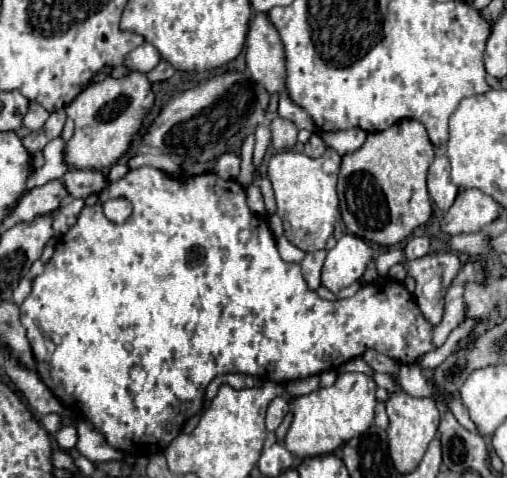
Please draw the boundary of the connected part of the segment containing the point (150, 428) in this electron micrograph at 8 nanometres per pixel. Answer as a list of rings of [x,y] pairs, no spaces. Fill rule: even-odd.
[[[143,166],[137,170],[127,172],[125,178],[111,182],[105,190],[99,194],[99,202],[95,206],[85,206],[75,222],[75,226],[69,228],[69,232],[57,242],[55,254],[51,262],[47,262],[45,272],[33,280],[33,290],[25,298],[25,302],[19,306],[21,310],[21,324],[27,330],[27,338],[31,342],[35,360],[37,360],[37,374],[45,382],[45,386],[67,406],[75,406],[75,410],[93,422],[93,426],[107,438],[107,442],[129,454],[159,454],[169,446],[169,442],[177,436],[181,420],[187,420],[195,416],[203,408],[205,388],[215,376],[227,374],[227,372],[243,372],[251,376],[259,376],[261,380],[275,380],[275,382],[291,382],[309,378],[315,374],[321,374],[325,370],[335,370],[341,364],[345,364],[351,358],[363,356],[367,350],[377,350],[385,356],[391,356],[397,362],[417,362],[419,356],[435,350],[433,346],[433,326],[425,320],[425,316],[419,312],[415,298],[405,288],[405,284],[395,280],[379,280],[379,284],[363,284],[361,290],[345,300],[323,300],[317,296],[317,292],[309,290],[299,264],[283,262],[273,232],[269,230],[267,220],[257,218],[249,206],[247,206],[247,194],[245,188],[237,180],[223,180],[215,172],[205,172],[199,176],[181,176],[171,178],[169,174]],[[109,198],[127,198],[133,204],[133,214],[123,224],[113,224],[105,218],[101,202]]]

